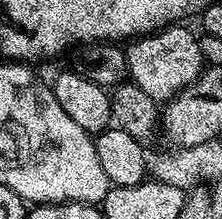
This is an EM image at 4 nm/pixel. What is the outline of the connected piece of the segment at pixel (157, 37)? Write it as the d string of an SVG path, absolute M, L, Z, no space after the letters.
M184 23L167 25L149 33L147 37L137 37L127 46L128 75L131 84L142 87L146 95L157 103L167 103L176 97L190 83L194 83L204 72L204 56L200 37L188 30Z

